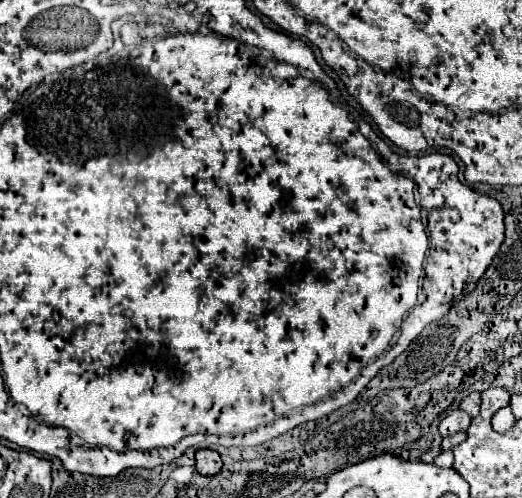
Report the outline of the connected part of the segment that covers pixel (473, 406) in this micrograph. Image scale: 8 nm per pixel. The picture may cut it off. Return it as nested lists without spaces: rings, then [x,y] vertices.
[[[471,392],[467,398],[463,398],[463,402],[459,404],[459,410],[467,412],[471,418],[475,418],[475,416],[479,416],[479,406],[481,406],[481,394]]]

